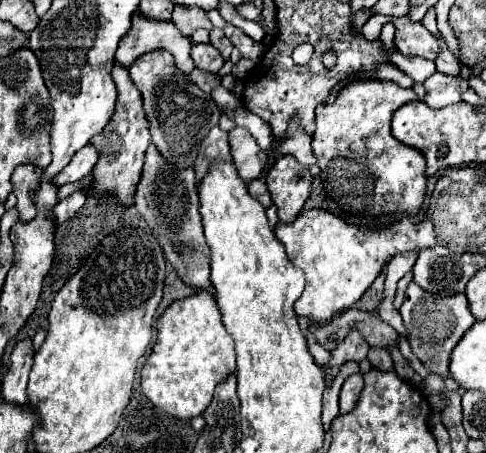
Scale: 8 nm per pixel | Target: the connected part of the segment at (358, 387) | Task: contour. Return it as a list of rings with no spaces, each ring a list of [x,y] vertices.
[[[354,373],[342,385],[342,391],[340,391],[340,413],[346,413],[346,411],[352,409],[352,405],[356,405],[356,399],[358,399],[360,391],[362,391],[362,375]]]

